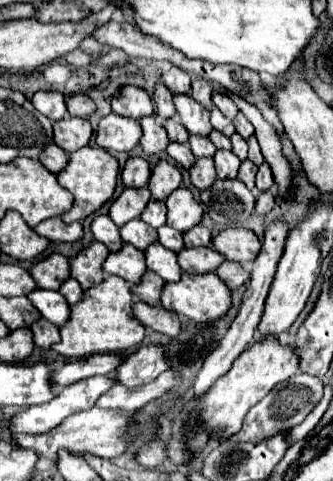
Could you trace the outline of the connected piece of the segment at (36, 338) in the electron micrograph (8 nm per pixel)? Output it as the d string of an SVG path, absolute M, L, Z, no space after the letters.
M39 318L33 326L31 326L31 332L33 332L33 342L35 346L39 348L49 348L51 344L59 342L59 328L51 322L47 322L45 318Z

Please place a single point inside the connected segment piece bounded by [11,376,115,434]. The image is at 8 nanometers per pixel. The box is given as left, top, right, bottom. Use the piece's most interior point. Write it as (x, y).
(81, 396)

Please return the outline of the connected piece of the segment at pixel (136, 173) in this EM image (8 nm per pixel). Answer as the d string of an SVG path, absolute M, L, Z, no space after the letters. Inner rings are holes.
M127 158L125 162L125 168L121 172L121 178L123 178L123 184L125 186L145 186L147 180L151 176L151 166L147 160L143 158Z

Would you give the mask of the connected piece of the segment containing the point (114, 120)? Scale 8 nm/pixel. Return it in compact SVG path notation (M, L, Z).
M107 114L101 118L97 128L97 146L109 152L129 152L141 138L141 126L137 120Z

